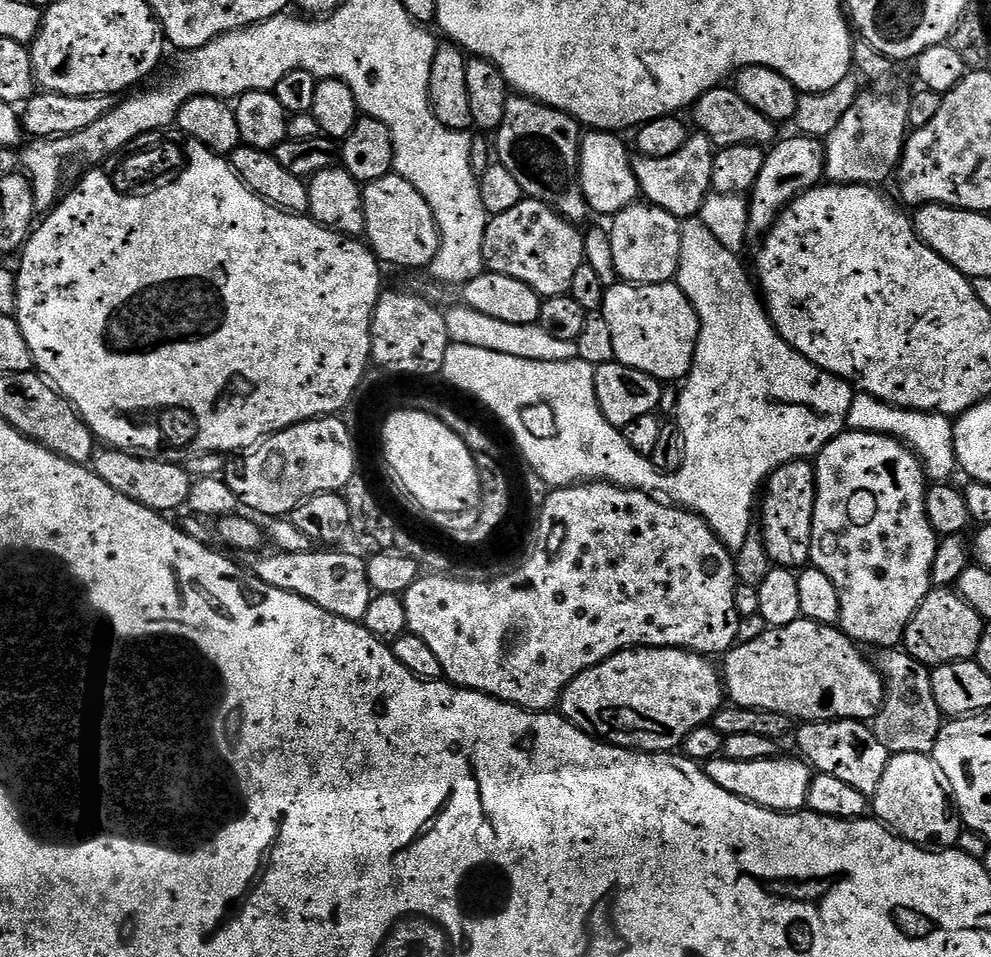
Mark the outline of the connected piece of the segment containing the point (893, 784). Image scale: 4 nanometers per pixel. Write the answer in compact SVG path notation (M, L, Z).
M929 754L889 755L878 790L870 797L870 808L875 819L912 844L945 849L960 843L960 813L950 795L947 778Z

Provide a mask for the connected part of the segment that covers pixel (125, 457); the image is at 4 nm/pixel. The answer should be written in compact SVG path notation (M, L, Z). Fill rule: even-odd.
M97 446L90 467L98 474L98 478L102 478L102 482L106 482L106 486L114 486L118 494L126 494L126 498L161 514L172 514L175 508L183 509L187 505L194 479L187 467L174 464L170 460L107 446Z

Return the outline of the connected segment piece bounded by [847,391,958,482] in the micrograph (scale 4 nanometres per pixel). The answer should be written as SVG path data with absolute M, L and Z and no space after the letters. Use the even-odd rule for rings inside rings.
M857 391L850 402L847 427L853 432L882 434L902 441L920 457L920 463L924 465L925 477L929 481L948 482L953 479L952 475L957 475L958 465L954 446L956 425L949 417L937 412L899 408L893 404L887 404L885 400L879 400L870 394Z

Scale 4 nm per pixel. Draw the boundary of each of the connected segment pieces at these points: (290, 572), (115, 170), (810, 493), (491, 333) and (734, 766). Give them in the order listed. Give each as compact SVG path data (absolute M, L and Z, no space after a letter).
M313 550L302 554L273 551L272 556L260 554L253 559L257 560L250 567L250 572L255 579L266 582L266 586L298 594L298 598L306 598L314 602L314 606L338 618L363 621L374 595L370 578L366 578L365 557L355 556L352 552L336 551L340 550Z
M168 130L142 134L108 157L102 171L108 175L108 188L112 188L120 200L145 200L146 194L164 192L172 180L183 178L184 172L192 168L192 148L185 137L172 134Z
M803 460L784 464L768 478L764 495L760 506L760 510L764 512L760 534L768 557L777 567L803 569L811 561L810 546L813 540L813 514L816 505L815 467L809 461Z
M455 307L447 309L446 312L448 339L451 343L478 346L482 350L494 350L494 354L510 354L510 358L526 358L538 362L562 362L577 359L576 342L561 342L551 334L546 334L546 330L542 330L539 324L510 326L506 322L486 318L486 314L478 314L469 308Z
M721 754L703 765L703 770L710 782L714 782L714 786L722 786L722 790L730 790L730 794L738 794L738 798L746 802L754 802L775 812L803 812L808 807L814 772L803 759L793 756L777 754L754 762L734 762Z

